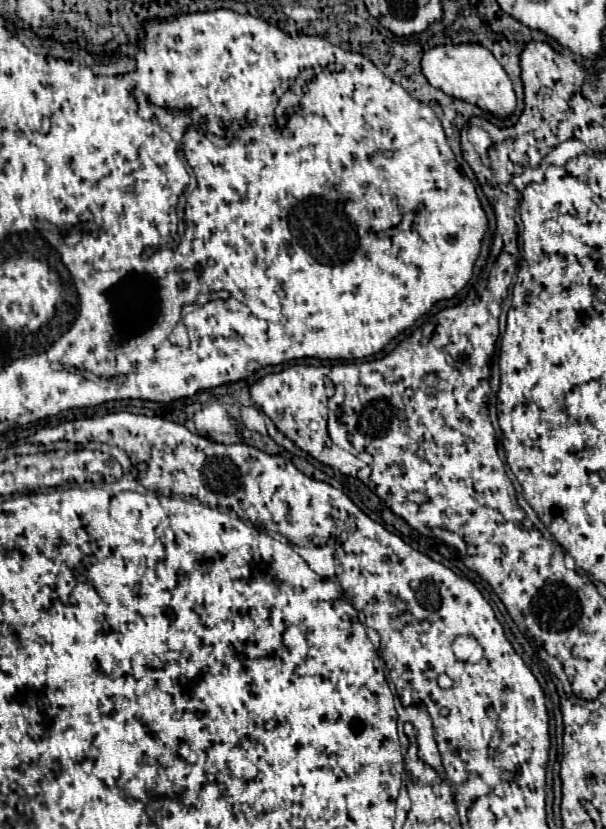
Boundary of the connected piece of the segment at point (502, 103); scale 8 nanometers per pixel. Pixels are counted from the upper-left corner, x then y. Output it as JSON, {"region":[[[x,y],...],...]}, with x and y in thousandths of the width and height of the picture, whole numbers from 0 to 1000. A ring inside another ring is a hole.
{"region":[[[787,51],[715,55],[698,65],[695,82],[711,104],[731,109],[734,113],[744,113],[748,118],[787,125],[794,133],[804,133],[827,142],[847,138],[850,133],[850,111],[837,87],[817,72],[817,68]]]}

